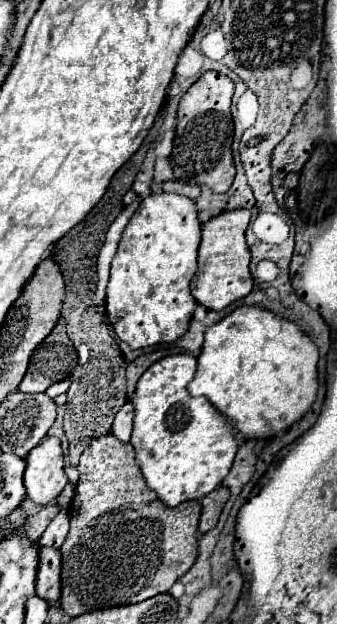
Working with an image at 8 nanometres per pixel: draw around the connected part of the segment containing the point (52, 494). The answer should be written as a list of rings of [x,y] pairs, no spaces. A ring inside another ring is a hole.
[[[46,436],[40,446],[26,456],[24,486],[26,496],[36,504],[50,504],[66,486],[64,454],[56,436]]]

